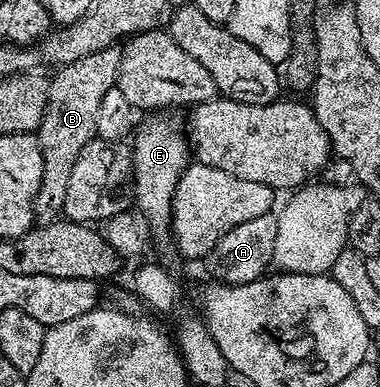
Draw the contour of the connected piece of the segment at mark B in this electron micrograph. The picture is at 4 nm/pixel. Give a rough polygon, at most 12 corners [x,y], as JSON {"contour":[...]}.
{"contour":[[122,50],[89,52],[50,80],[36,131],[39,225],[59,219]]}

